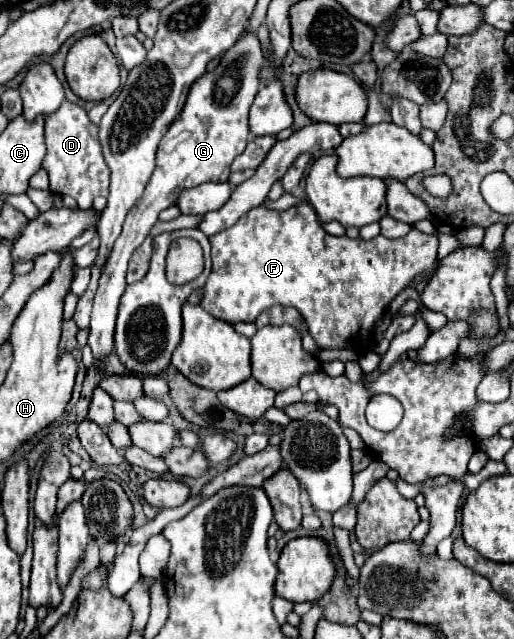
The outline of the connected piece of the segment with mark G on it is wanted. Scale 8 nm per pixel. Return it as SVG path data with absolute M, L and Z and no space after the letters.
M243 33L241 39L221 57L219 67L205 73L201 79L193 83L181 117L163 135L157 149L157 167L149 179L149 185L145 187L145 193L141 195L141 199L133 205L133 211L129 211L123 223L123 231L113 245L113 253L101 271L99 289L93 301L89 337L87 337L87 345L91 347L95 361L103 361L113 351L117 305L127 287L125 283L127 263L133 251L139 247L139 243L149 235L151 227L157 223L159 211L173 205L177 201L177 195L185 187L193 187L205 181L215 181L215 183L227 181L233 159L245 151L249 141L247 113L259 91L257 73L263 67L263 63L265 61L261 55L259 39L251 33Z

